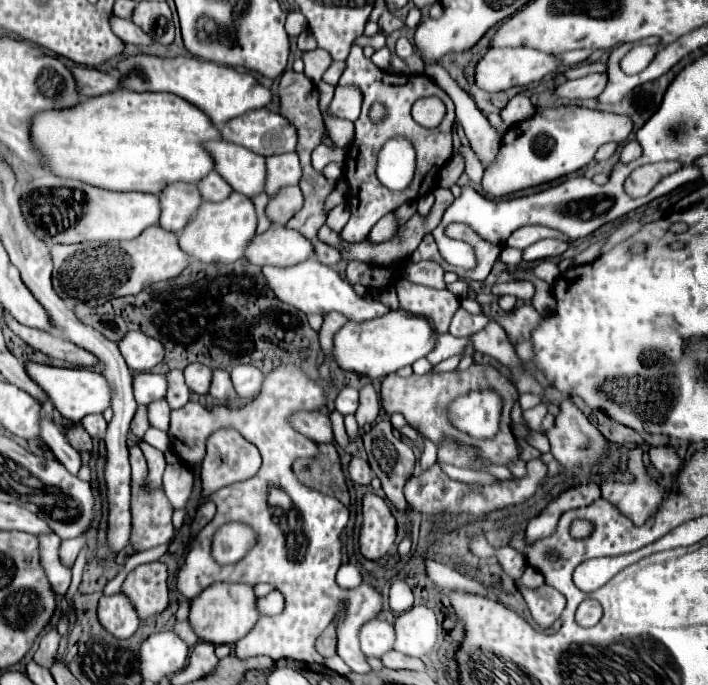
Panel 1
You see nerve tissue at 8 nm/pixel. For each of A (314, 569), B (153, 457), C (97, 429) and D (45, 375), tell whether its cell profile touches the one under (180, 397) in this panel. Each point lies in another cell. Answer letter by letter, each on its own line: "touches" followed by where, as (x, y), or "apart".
A: touches (182, 406)
B: apart
C: apart
D: apart

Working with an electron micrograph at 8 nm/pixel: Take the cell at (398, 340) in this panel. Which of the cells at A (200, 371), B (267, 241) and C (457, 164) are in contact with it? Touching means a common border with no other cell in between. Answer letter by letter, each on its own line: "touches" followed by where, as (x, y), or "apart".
A: apart
B: apart
C: apart

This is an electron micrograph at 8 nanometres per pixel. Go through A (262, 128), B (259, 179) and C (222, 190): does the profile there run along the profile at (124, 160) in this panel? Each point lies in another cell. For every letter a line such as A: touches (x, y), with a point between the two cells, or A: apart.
A: touches (221, 134)
B: touches (211, 153)
C: touches (205, 176)

